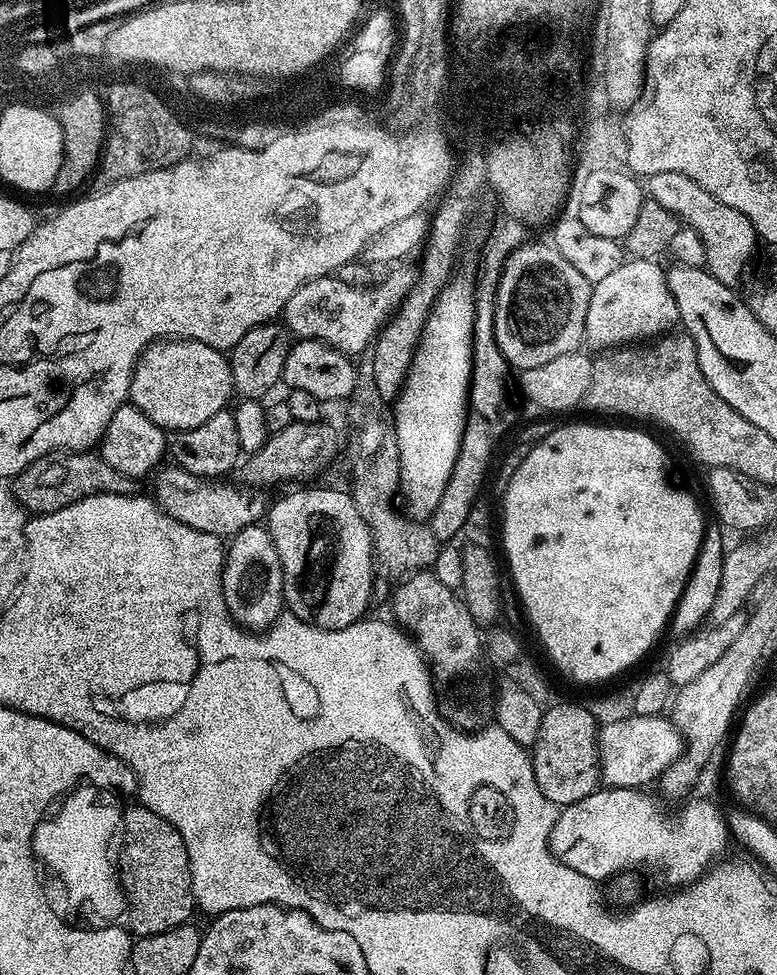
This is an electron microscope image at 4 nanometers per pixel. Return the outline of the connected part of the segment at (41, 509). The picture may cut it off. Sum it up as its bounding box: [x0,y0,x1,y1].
[11,451,137,516]

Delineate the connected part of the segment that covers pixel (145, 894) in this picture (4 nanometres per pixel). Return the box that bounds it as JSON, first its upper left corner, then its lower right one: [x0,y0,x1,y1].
[118,802,197,937]

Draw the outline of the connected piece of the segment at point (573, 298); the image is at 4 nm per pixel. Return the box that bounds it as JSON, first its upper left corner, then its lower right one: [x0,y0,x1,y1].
[494,243,592,369]

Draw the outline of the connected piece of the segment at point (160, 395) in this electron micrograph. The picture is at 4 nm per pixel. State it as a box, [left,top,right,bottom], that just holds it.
[128,338,233,433]

